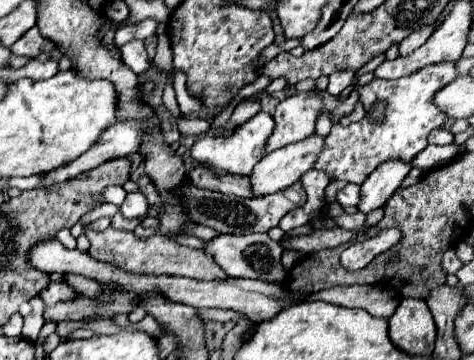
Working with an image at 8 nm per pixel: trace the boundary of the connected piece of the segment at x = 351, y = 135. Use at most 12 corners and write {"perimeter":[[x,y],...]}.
{"perimeter":[[438,62],[360,88],[386,120],[332,128],[314,168],[364,182],[412,160],[448,116],[434,96],[458,78]]}

